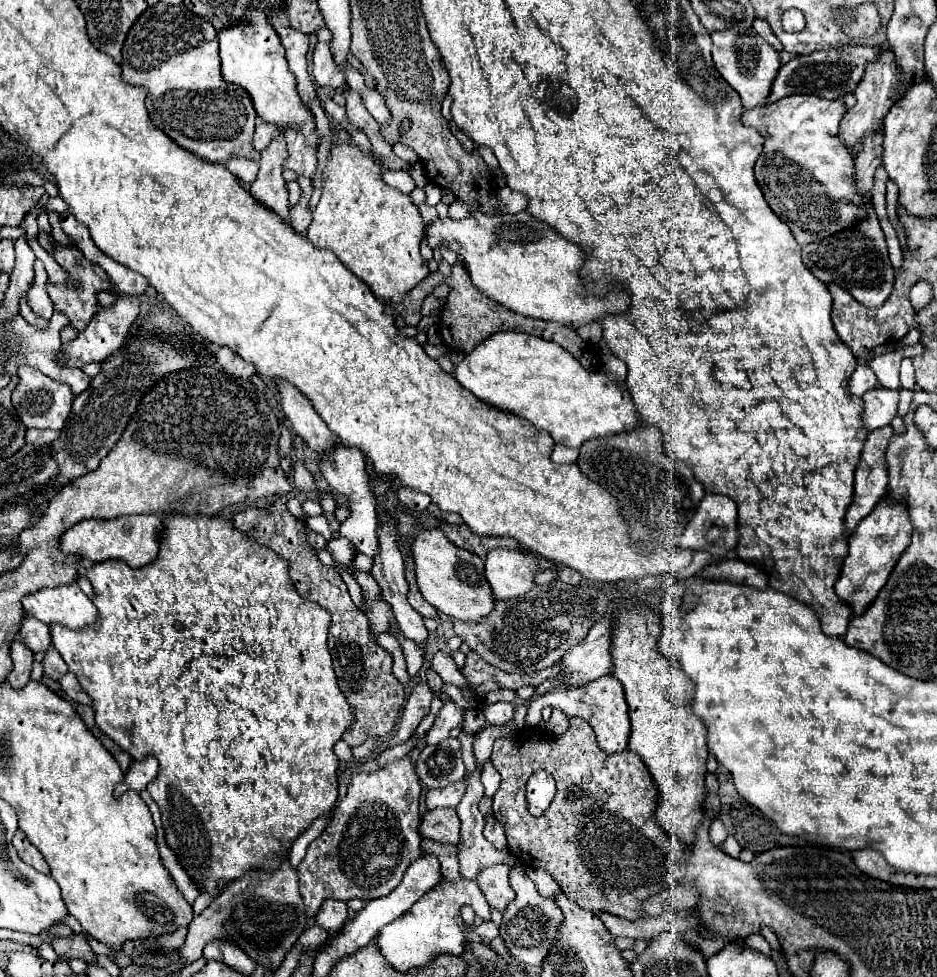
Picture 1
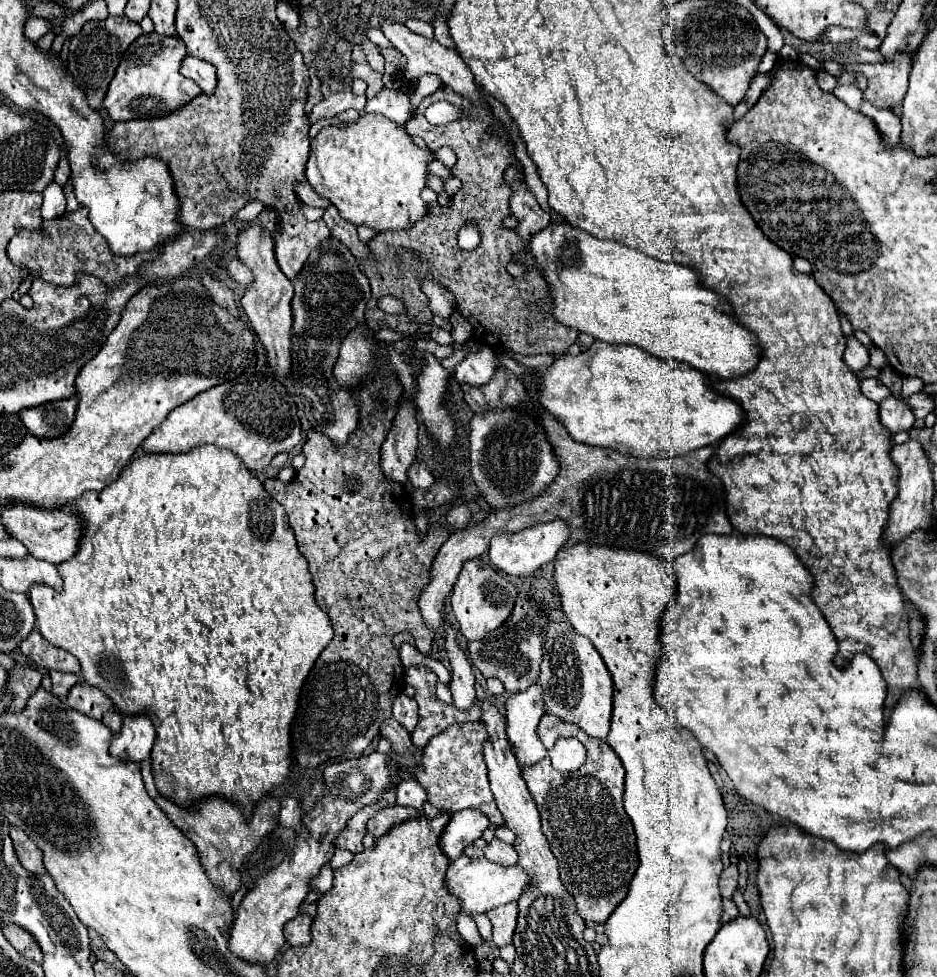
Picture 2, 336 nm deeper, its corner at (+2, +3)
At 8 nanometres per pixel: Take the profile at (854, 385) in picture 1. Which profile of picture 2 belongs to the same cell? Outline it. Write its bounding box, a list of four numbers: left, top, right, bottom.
[861,377,893,403]

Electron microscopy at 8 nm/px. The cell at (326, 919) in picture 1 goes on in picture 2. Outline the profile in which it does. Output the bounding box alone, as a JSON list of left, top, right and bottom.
[283,913,313,945]

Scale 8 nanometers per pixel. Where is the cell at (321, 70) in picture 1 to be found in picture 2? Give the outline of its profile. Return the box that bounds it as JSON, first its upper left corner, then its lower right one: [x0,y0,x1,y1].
[427,159,451,181]

